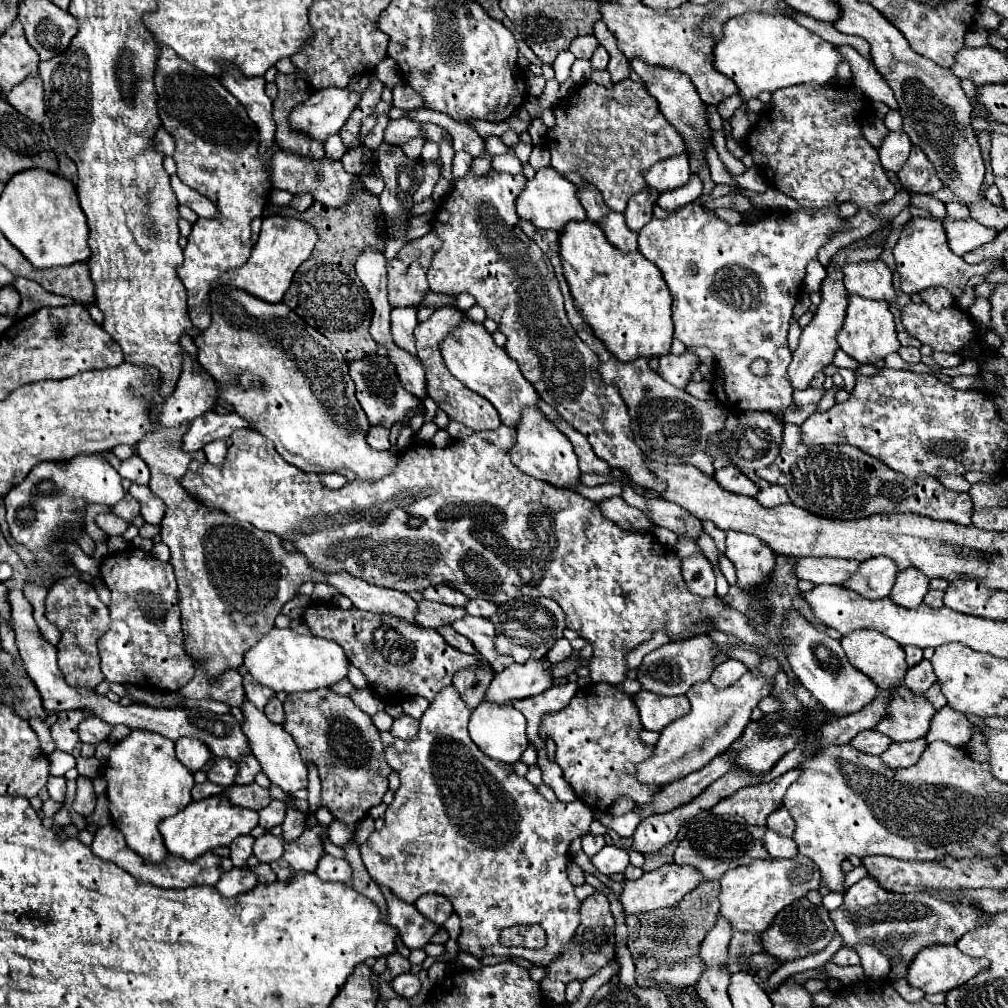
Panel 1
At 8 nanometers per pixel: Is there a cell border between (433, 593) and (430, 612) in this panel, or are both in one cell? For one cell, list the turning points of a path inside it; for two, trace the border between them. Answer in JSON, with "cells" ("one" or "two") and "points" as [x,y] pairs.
{"cells":"two","points":[[425,599],[437,603],[444,603],[445,605],[452,605],[465,608]]}

